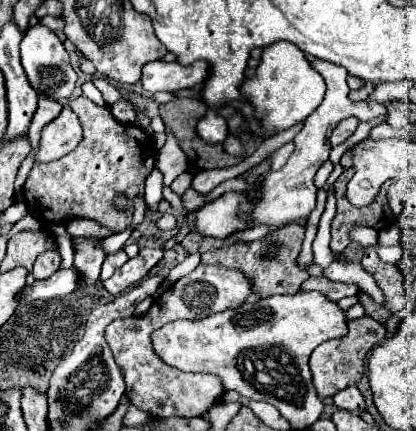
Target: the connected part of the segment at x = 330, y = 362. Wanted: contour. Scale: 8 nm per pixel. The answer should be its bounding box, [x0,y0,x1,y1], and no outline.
[309,315,385,399]

